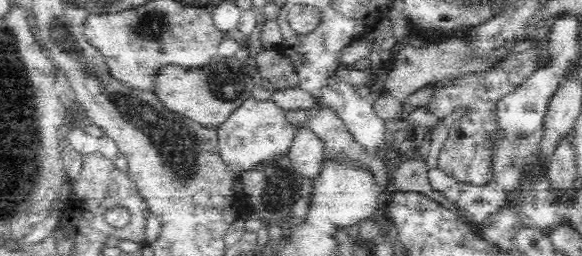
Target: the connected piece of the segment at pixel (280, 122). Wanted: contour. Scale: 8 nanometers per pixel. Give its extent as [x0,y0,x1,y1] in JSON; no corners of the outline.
[217,97,297,175]

